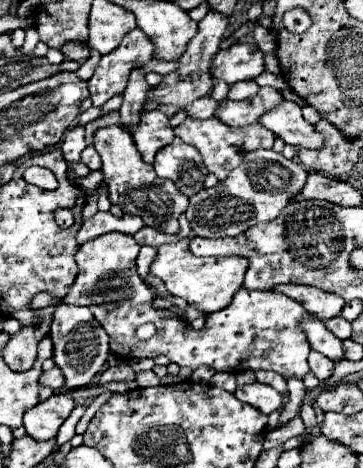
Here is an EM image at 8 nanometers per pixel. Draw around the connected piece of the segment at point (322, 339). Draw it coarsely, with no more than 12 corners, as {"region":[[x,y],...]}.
{"region":[[317,318],[303,320],[313,350],[345,358],[343,344]]}

